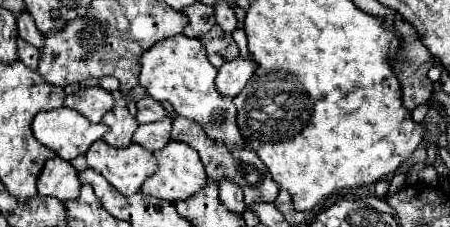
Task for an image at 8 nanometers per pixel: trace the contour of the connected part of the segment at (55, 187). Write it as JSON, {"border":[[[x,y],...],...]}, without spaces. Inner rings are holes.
{"border":[[[50,158],[38,178],[38,194],[54,196],[60,202],[74,200],[80,194],[80,180],[74,166],[62,158]]]}

